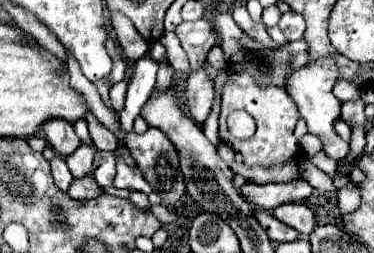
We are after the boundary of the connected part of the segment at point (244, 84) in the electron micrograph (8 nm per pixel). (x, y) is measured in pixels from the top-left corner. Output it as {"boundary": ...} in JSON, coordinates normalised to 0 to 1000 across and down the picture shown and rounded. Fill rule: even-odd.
{"boundary":[[[610,257],[610,320],[594,368],[594,447],[588,447],[588,549],[620,581],[631,605],[647,605],[652,628],[668,628],[668,652],[733,652],[733,644],[791,644],[802,621],[797,557],[786,549],[786,502],[802,470],[797,423],[781,383],[759,360],[759,344],[690,344],[658,281],[642,281],[626,257]],[[652,431],[684,470],[684,526],[668,549],[631,549],[615,534],[604,502],[604,462],[631,439]]]}

